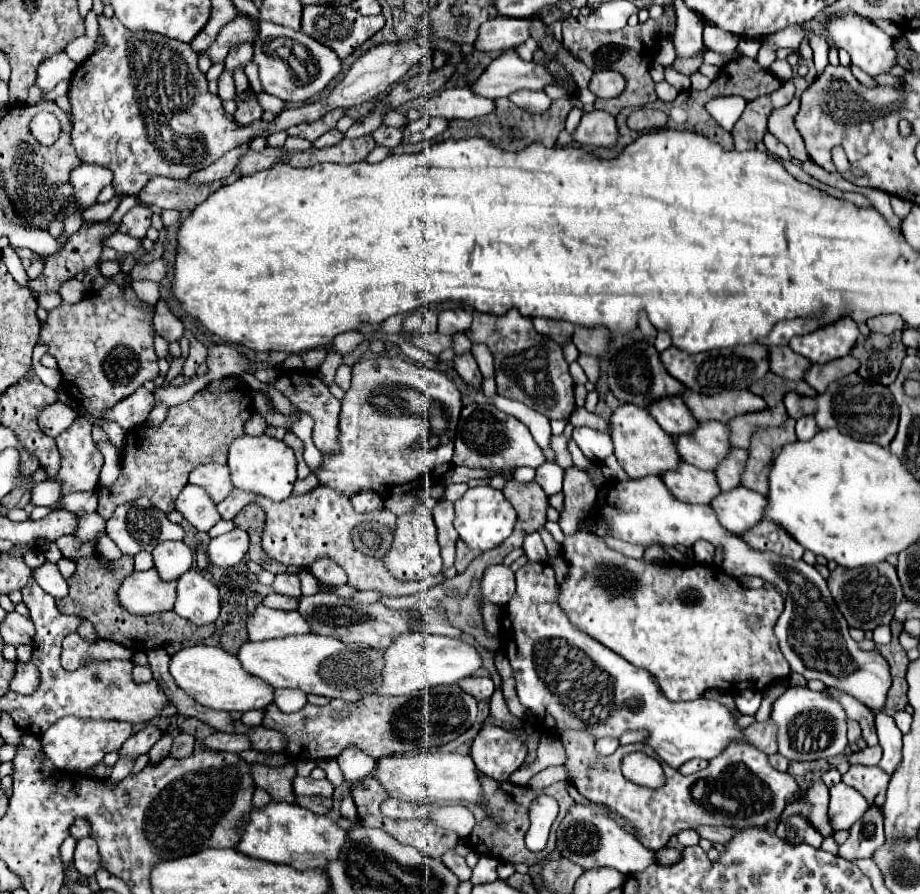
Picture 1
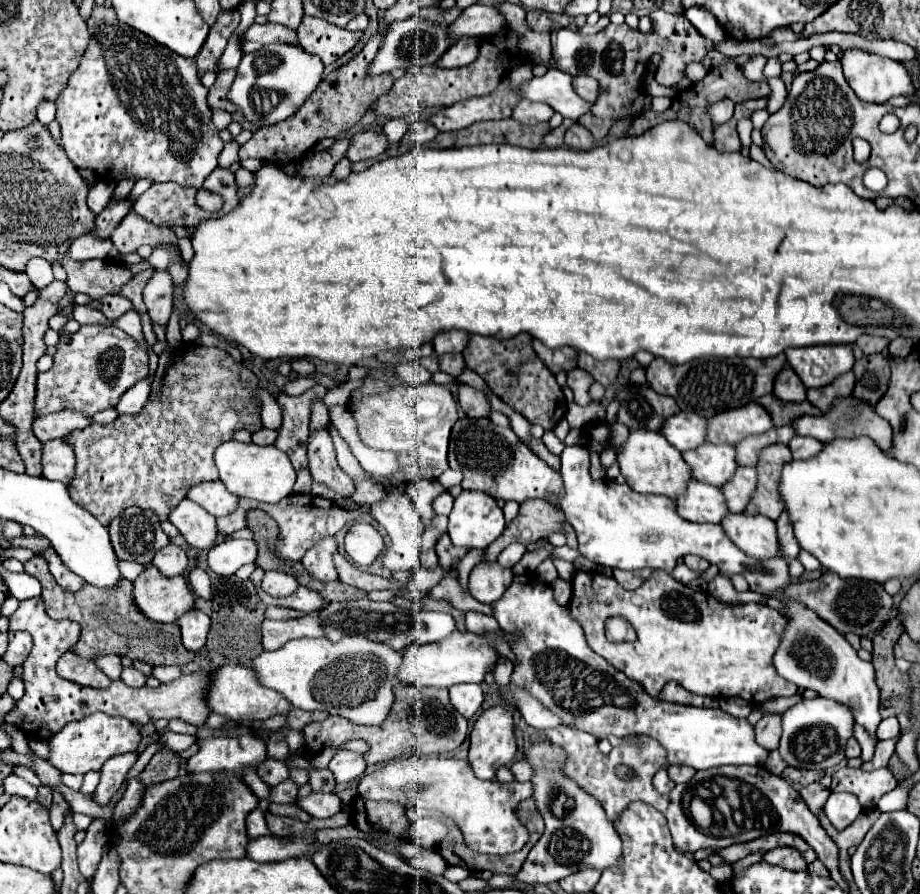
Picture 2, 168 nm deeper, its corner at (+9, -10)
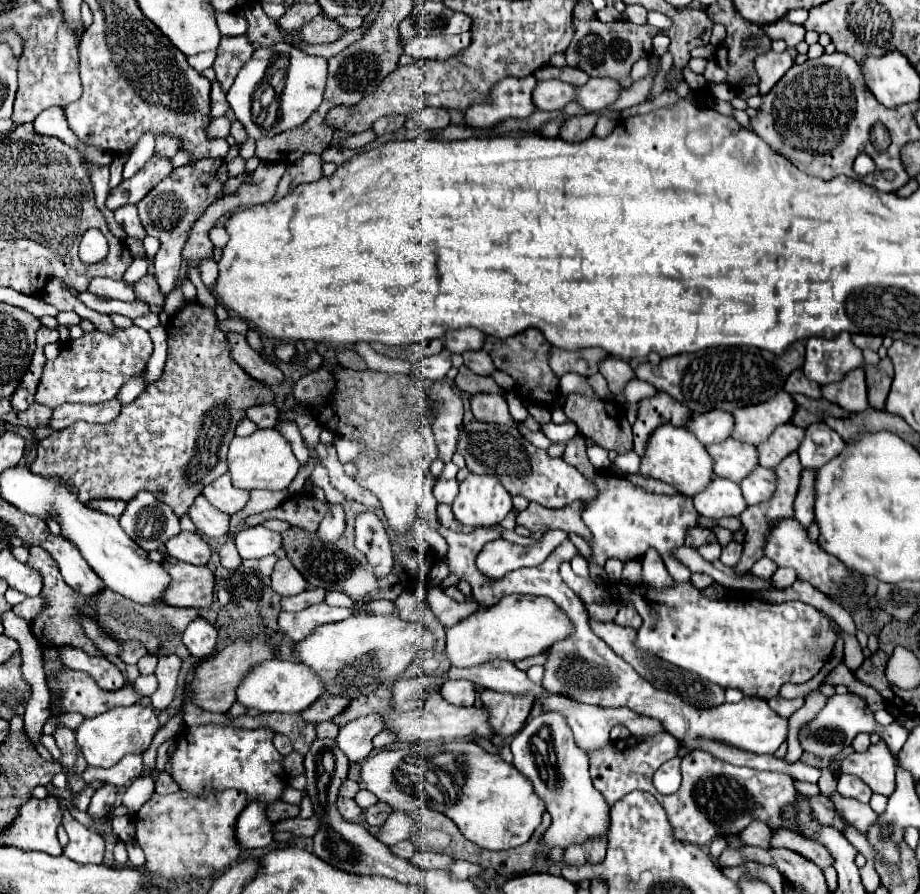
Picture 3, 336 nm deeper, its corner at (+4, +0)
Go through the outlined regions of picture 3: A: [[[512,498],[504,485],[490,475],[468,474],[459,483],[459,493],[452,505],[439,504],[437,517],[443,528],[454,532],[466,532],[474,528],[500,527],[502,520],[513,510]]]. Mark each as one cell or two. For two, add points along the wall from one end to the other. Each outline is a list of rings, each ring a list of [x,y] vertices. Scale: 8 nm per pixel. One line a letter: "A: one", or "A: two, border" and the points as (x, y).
A: two, border (451, 505), (450, 509), (455, 519), (468, 529)

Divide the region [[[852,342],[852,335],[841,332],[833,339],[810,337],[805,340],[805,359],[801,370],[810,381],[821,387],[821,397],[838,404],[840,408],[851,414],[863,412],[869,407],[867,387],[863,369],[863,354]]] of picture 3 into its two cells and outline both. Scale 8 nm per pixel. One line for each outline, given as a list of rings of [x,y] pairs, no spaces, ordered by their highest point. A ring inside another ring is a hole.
[[[841,332],[833,339],[810,337],[805,340],[805,359],[801,370],[810,381],[824,386],[842,381],[846,373],[863,367],[863,354],[852,342],[852,335]]]
[[[863,367],[846,373],[842,381],[821,386],[821,397],[851,414],[866,410],[869,402]]]

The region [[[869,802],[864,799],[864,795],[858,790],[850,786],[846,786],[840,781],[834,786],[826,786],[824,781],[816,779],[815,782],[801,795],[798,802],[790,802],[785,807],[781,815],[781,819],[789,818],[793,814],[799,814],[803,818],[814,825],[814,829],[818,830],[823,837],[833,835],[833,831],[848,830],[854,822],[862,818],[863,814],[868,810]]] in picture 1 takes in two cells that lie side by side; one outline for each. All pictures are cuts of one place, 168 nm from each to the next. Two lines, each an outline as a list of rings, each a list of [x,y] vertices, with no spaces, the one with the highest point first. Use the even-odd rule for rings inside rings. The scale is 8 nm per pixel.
[[[821,779],[815,782],[801,795],[798,802],[790,802],[785,807],[781,819],[789,818],[793,814],[799,814],[814,825],[823,837],[833,835],[833,831],[827,819],[829,807],[829,786],[824,784]]]
[[[840,781],[829,787],[827,819],[832,831],[848,830],[868,810],[864,795]]]

